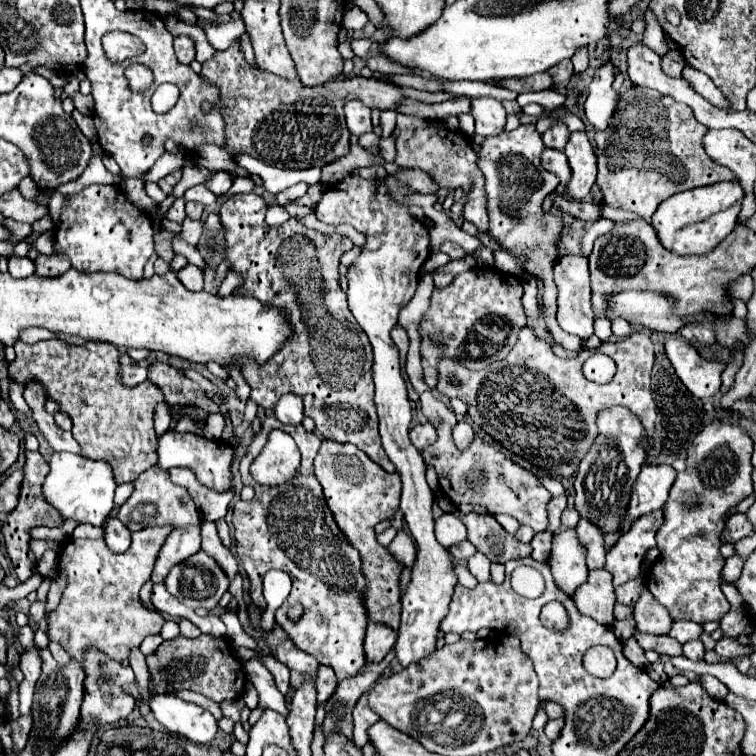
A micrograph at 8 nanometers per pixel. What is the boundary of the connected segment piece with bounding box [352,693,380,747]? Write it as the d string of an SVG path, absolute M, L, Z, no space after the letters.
M364 693L364 695L358 699L356 707L354 707L354 733L352 733L352 737L354 737L354 743L356 743L358 747L364 747L364 745L368 743L366 731L368 731L368 727L370 727L372 723L376 723L378 719L380 719L380 717L368 707L368 693Z

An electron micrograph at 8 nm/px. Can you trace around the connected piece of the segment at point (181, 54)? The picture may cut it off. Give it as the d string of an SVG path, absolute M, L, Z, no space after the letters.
M180 35L180 37L174 37L174 51L176 51L176 57L180 63L184 65L190 65L194 61L194 43L192 39L188 39L186 35Z

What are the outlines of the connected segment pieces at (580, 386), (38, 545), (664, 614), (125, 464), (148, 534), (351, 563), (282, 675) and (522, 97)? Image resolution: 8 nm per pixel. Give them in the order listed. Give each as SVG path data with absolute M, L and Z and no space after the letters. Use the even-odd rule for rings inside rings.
M522 327L518 341L506 359L496 361L482 371L468 371L454 359L442 357L438 363L436 391L450 399L462 399L468 405L472 421L510 453L528 459L546 475L570 477L578 471L582 455L586 455L596 439L596 415L600 409L624 405L634 415L640 415L646 429L642 445L648 449L648 439L652 437L656 419L656 403L650 389L652 365L654 349L650 337L644 333L632 333L624 339L606 341L598 349L582 351L574 359L560 359L552 353L550 343L534 337L528 327ZM594 353L604 353L616 363L616 375L606 385L588 381L582 373L584 361ZM450 373L458 377L458 387L450 385Z
M32 539L32 541L30 541L30 549L34 551L36 559L40 559L42 553L44 553L46 549L52 549L52 551L58 553L60 547L62 547L62 543L58 543L58 541L50 541L50 539Z
M642 591L640 599L636 601L634 621L636 621L636 631L648 635L668 635L672 627L668 611L652 597L650 591Z
M60 339L26 345L16 341L16 359L10 363L10 377L20 385L40 381L48 397L58 401L72 419L72 435L80 443L84 457L104 459L116 471L118 483L132 483L142 471L156 465L158 437L154 431L154 407L164 403L162 391L144 381L136 387L124 387L118 379L118 349L112 343L86 343L80 347Z
M146 527L142 531L136 531L132 535L130 549L120 555L108 551L108 545L104 543L104 539L96 539L96 541L94 539L70 539L62 547L60 557L58 557L60 567L68 577L68 585L60 599L60 617L56 613L48 615L48 637L54 641L60 641L60 645L66 649L66 653L72 659L82 663L84 661L82 655L84 655L86 647L98 647L108 657L112 657L116 661L124 661L124 659L128 659L128 653L134 647L140 647L140 643L146 635L160 633L160 627L164 625L162 615L144 609L138 593L140 593L140 587L150 579L154 563L158 559L158 551L164 545L170 531L172 531L172 527Z
M268 415L262 421L262 431L240 461L240 475L244 485L254 487L254 497L250 501L238 501L232 513L234 537L238 559L244 565L244 571L252 583L250 597L252 603L266 611L266 601L262 597L262 575L270 569L280 569L290 575L292 591L288 599L276 609L276 621L286 631L286 635L294 641L294 645L310 655L314 655L322 665L328 665L336 671L336 677L342 681L346 677L354 677L364 665L364 631L368 625L368 615L364 607L366 579L360 569L360 553L352 543L344 537L340 527L336 525L332 511L326 505L322 495L322 487L314 477L314 457L320 449L320 437L312 431L306 431L302 425L284 425L274 415ZM272 429L280 429L298 445L302 455L296 477L284 485L266 487L252 479L250 463L258 457L262 447L268 441L268 433ZM302 603L304 615L298 623L292 623L286 617L286 609L290 605Z
M256 655L264 665L266 665L266 669L272 673L272 677L274 677L274 681L276 681L276 687L278 687L278 691L280 693L288 693L288 689L290 689L290 669L284 665L284 663L280 663L278 659L274 659L274 657L270 657L270 655Z
M554 89L538 91L538 93L520 93L518 103L520 103L520 107L524 107L528 103L538 103L540 107L544 107L544 111L552 111L552 109L564 107L566 95L562 95L562 93L554 91Z

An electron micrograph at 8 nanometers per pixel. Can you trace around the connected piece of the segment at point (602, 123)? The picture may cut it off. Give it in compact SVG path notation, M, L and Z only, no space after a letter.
M606 59L594 73L594 79L590 83L590 95L584 103L588 121L596 127L596 131L602 131L608 127L608 121L612 117L614 105L616 105L616 91L612 91L614 83L614 65L610 59Z

